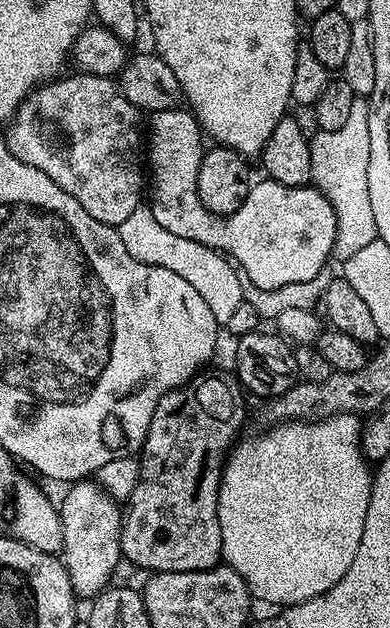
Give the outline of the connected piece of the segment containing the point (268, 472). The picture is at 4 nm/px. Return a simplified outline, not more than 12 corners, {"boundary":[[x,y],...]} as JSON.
{"boundary":[[360,416],[284,421],[226,456],[226,566],[282,609],[353,565]]}

